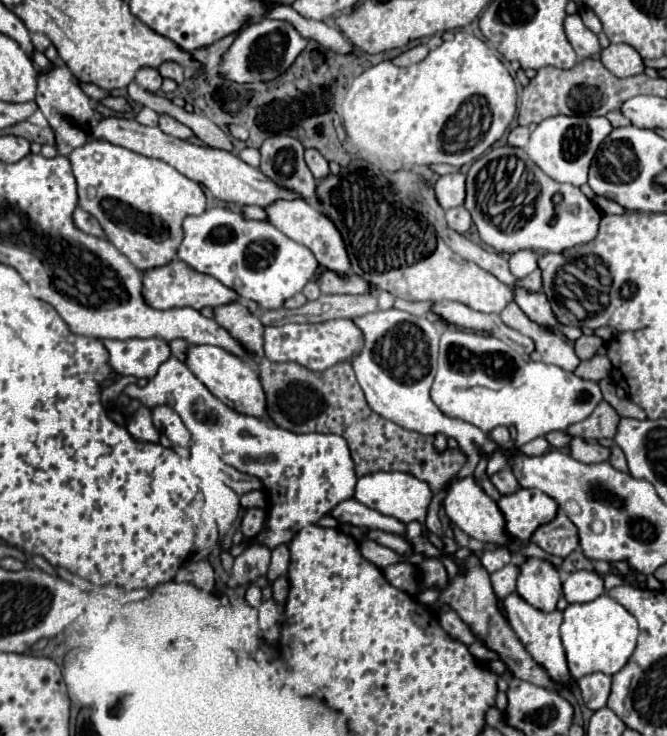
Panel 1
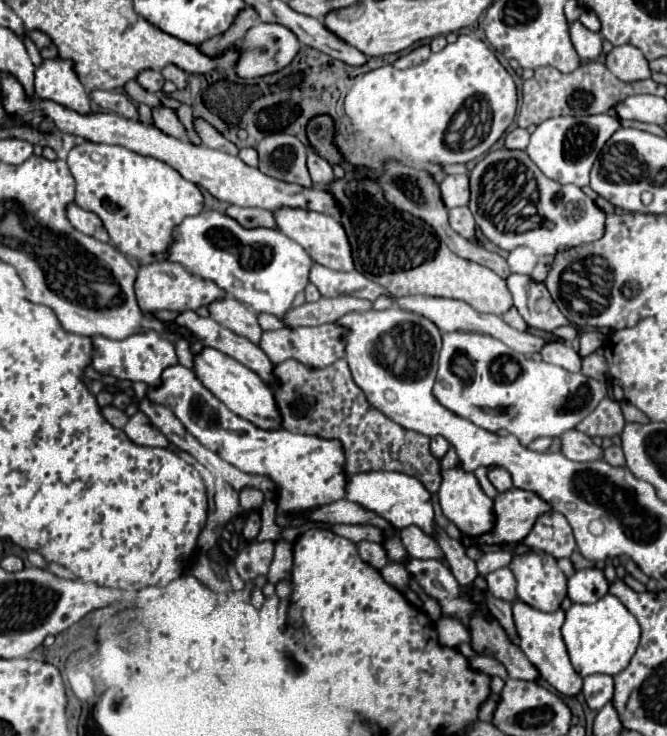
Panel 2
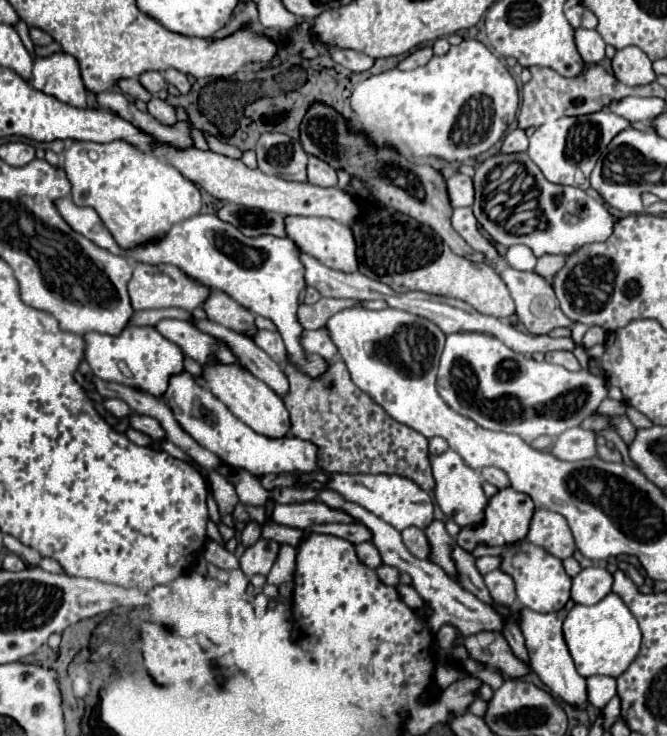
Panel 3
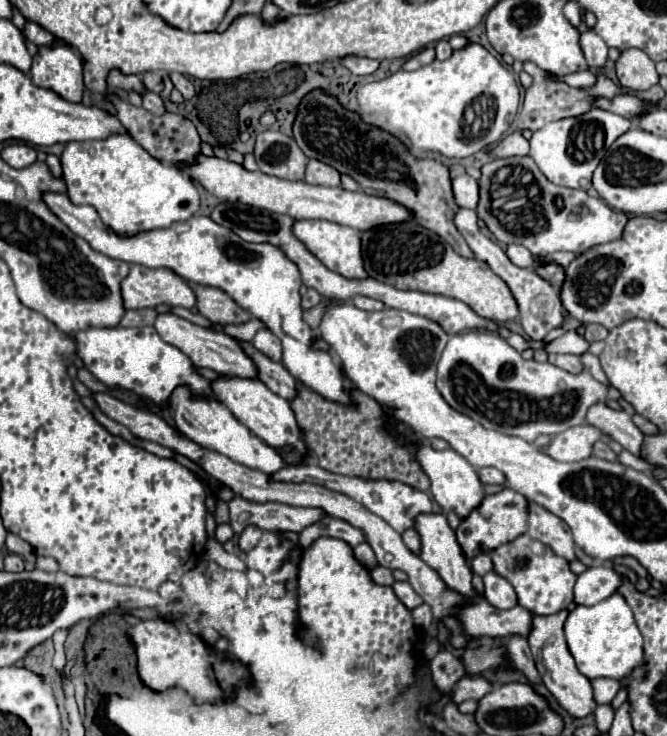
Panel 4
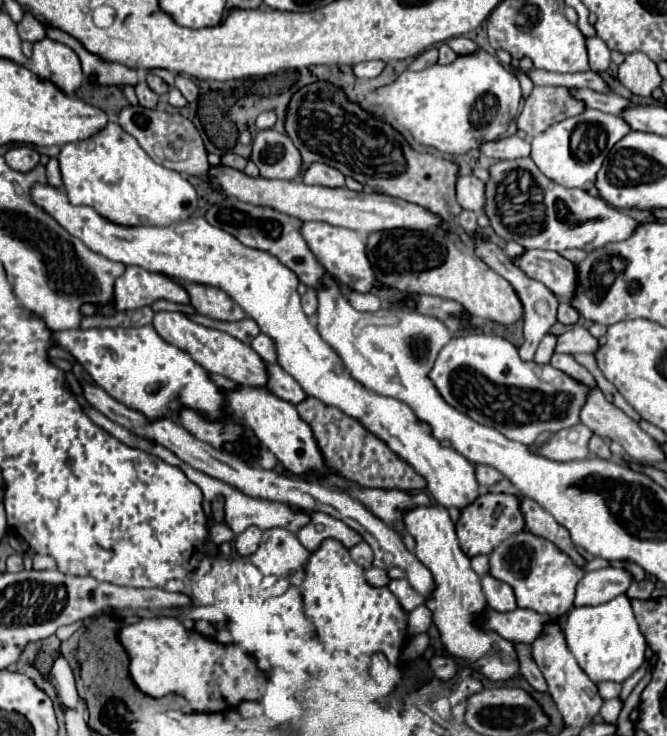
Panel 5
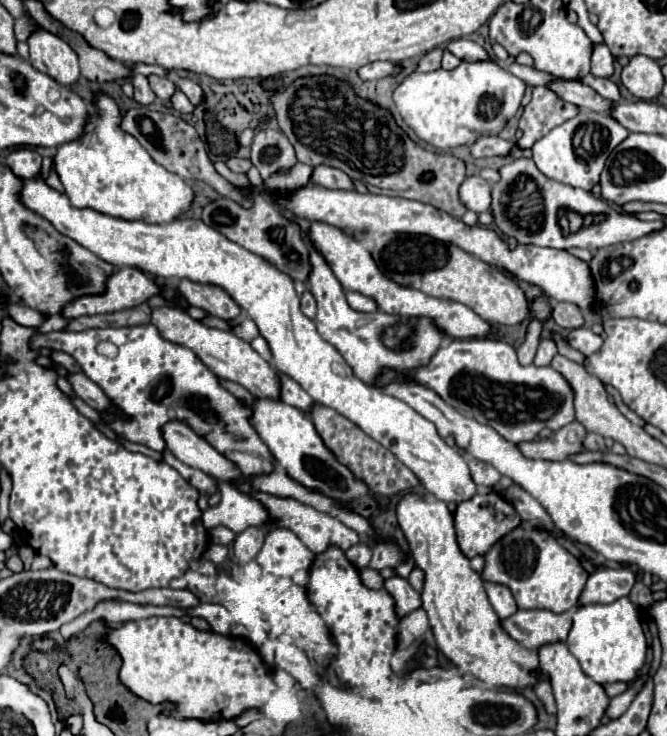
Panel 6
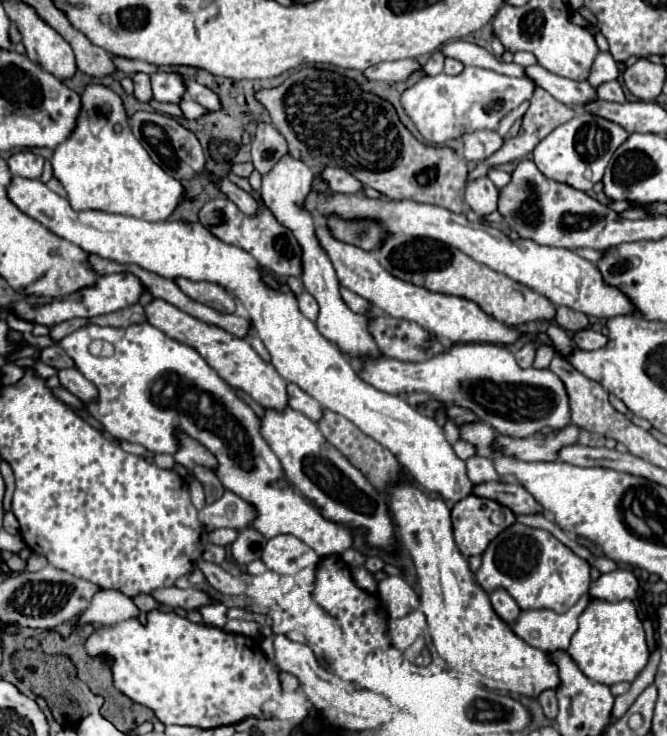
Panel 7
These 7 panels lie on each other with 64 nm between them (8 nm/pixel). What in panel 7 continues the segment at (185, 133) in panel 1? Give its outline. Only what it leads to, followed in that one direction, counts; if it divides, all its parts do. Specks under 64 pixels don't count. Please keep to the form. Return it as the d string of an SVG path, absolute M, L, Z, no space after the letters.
M138 72L132 76L134 80L134 96L140 102L148 102L152 98L152 90L150 90L150 76L144 72Z

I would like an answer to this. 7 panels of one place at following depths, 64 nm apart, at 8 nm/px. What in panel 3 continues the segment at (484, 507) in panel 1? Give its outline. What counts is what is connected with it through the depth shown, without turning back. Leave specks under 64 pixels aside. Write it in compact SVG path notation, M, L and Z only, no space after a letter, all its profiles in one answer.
M444 452L444 454L430 454L430 466L432 466L432 476L436 480L434 486L434 496L442 512L450 518L454 518L460 526L468 524L478 524L480 522L480 512L484 512L484 504L488 498L482 492L482 480L476 470L466 466L466 462L460 458L456 452Z

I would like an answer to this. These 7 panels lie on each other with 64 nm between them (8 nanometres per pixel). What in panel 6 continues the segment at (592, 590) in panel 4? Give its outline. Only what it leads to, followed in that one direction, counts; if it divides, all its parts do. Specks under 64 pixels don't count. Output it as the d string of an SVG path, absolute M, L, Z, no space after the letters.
M596 570L588 582L586 588L578 600L580 606L584 604L610 604L616 602L622 596L628 596L632 586L636 584L636 576L628 570Z

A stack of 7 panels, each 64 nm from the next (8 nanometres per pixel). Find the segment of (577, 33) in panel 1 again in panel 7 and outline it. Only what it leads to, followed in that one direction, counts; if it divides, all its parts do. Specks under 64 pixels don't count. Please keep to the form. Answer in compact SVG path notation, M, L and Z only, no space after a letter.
M600 52L592 64L592 72L590 72L590 86L596 90L600 84L604 82L612 82L618 78L618 66L614 62L614 58L608 52Z

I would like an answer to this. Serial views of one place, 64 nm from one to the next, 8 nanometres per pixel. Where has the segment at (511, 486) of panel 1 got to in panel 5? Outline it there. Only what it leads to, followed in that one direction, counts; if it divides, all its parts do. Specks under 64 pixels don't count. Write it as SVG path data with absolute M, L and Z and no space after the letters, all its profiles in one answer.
M474 464L474 474L476 474L476 480L480 486L492 486L496 484L498 480L502 480L502 474L492 468L492 466L484 466L484 464Z

